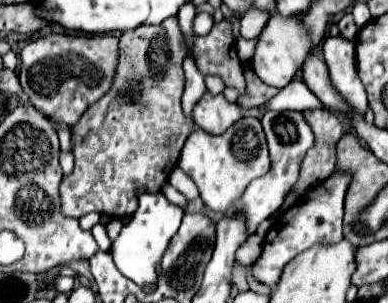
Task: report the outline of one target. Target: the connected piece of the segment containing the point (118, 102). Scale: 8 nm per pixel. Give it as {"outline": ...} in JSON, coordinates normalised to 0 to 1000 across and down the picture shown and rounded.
{"outline":[[[441,56],[410,83],[358,89],[322,102],[307,149],[307,215],[286,300],[240,340],[198,419],[183,432],[183,479],[193,512],[193,558],[178,584],[162,584],[157,604],[157,696],[178,716],[214,716],[235,696],[322,723],[338,716],[353,690],[353,630],[384,617],[384,591],[405,591],[405,637],[420,630],[441,564],[461,531],[461,505],[477,479],[482,446],[497,432],[503,406],[472,386],[466,320],[472,320],[472,188],[482,182],[456,63]]]}

